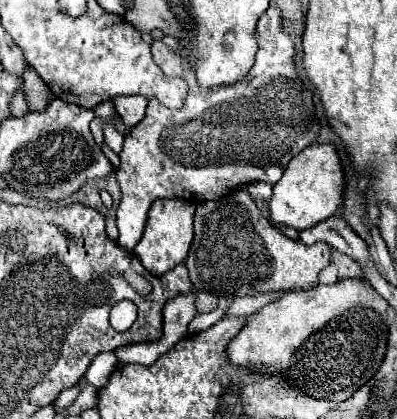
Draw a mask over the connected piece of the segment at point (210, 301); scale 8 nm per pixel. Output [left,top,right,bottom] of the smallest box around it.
[195,291,217,313]

